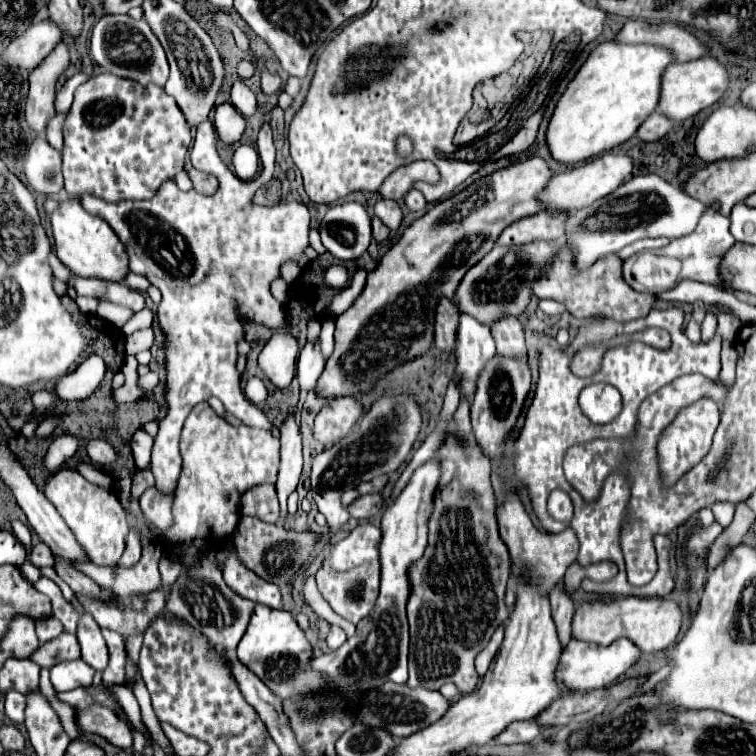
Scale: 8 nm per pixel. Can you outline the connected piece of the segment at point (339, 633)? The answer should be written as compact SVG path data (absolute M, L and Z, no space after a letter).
M331 626L331 636L327 636L327 646L331 650L337 650L337 648L341 648L345 644L345 640L347 640L345 632L339 626Z

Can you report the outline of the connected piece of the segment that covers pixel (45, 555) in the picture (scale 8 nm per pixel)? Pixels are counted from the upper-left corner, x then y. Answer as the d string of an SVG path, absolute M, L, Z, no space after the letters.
M39 542L37 546L33 546L33 548L31 548L31 552L29 552L27 560L29 560L33 566L37 566L37 568L51 566L51 564L53 564L53 560L51 560L51 548L49 548L47 544Z

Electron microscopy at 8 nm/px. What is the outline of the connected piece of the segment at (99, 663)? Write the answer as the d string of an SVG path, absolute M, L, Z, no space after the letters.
M73 600L73 606L83 616L83 620L79 620L79 628L77 628L77 640L81 644L81 658L93 670L103 672L107 668L109 654L107 654L107 644L105 644L105 640L101 636L101 630L97 626L97 622L91 618L91 614L83 612L83 608L79 606L77 600Z

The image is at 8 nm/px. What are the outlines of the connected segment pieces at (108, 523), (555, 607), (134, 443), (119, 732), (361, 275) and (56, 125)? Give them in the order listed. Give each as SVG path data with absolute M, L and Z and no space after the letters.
M59 470L47 480L45 496L51 500L51 504L57 508L57 512L63 516L69 530L75 534L77 542L85 550L87 558L97 566L115 566L125 550L125 536L127 536L127 520L125 512L119 504L117 492L103 490L97 484L87 482L79 472L75 470Z
M563 584L555 586L555 592L551 592L549 600L551 600L551 612L553 612L553 622L557 626L559 642L561 646L567 646L567 642L571 640L571 620L575 614L573 600L567 596Z
M137 430L131 438L131 452L135 466L139 470L147 470L151 464L151 448L153 448L153 438L145 430Z
M95 708L95 712L87 712L87 720L83 720L83 728L87 728L87 734L103 736L117 748L133 746L133 732L129 724L123 718L119 718L115 712L107 712L107 708Z
M357 270L357 272L351 276L349 284L347 284L343 290L339 290L339 294L333 298L333 302L331 302L331 306L329 306L329 312L331 312L331 314L341 314L341 312L345 312L345 310L357 300L357 296L363 292L365 280L367 280L367 272L365 272L365 270Z
M57 114L49 124L47 124L47 142L55 148L55 150L61 150L63 148L63 132L61 132L61 124L63 124L63 116Z

